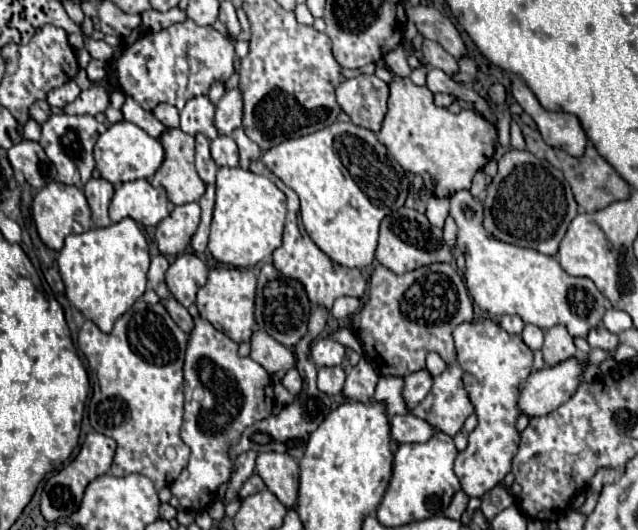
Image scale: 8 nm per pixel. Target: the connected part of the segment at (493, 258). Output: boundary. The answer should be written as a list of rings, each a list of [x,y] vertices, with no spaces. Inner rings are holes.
[[[459,191],[451,199],[449,215],[457,223],[457,247],[463,251],[467,269],[465,285],[471,299],[489,315],[519,315],[525,323],[541,329],[565,325],[573,337],[587,337],[605,313],[605,297],[587,277],[573,277],[563,271],[555,257],[519,249],[491,237],[483,229],[483,201],[469,191]]]

